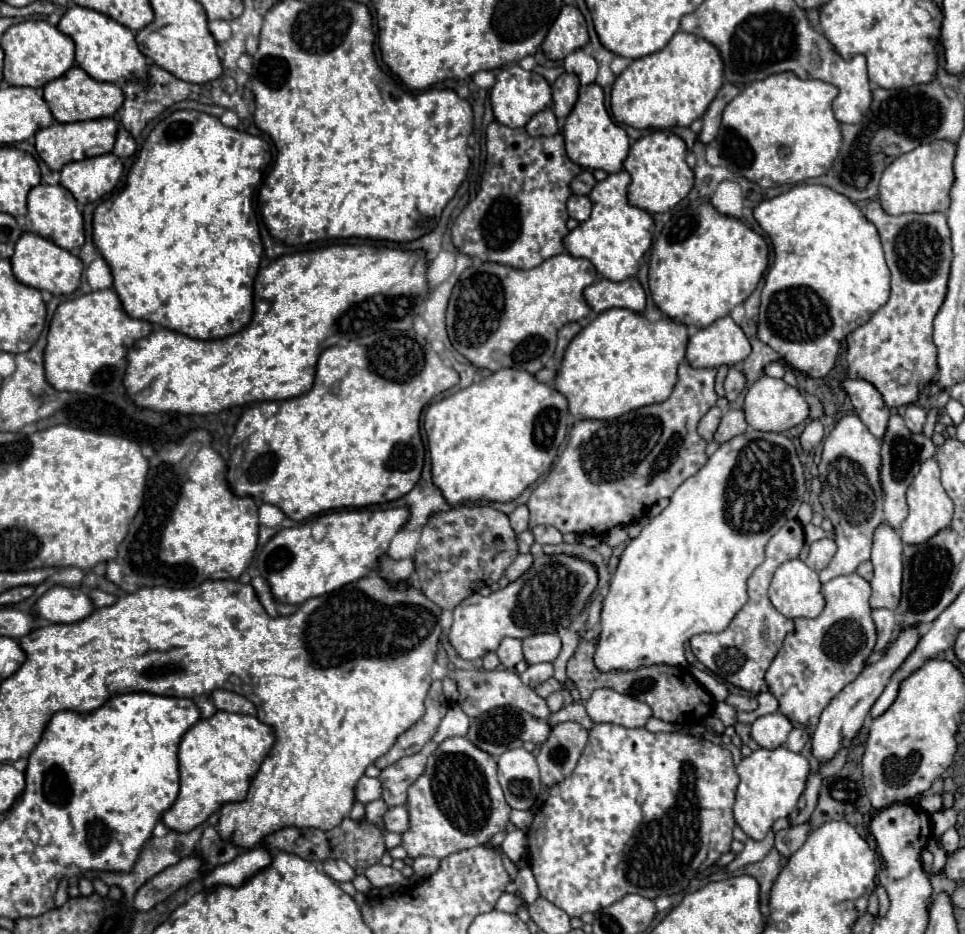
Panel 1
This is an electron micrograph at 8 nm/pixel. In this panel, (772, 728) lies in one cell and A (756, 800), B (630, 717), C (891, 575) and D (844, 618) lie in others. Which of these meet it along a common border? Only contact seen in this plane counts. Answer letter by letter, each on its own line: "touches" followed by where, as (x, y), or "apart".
A: touches (769, 749)
B: apart
C: apart
D: touches (787, 717)

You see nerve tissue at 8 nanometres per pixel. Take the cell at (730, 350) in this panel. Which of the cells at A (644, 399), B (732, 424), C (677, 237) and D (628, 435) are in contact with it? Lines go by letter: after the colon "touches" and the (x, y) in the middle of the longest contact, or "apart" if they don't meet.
A: touches (686, 346)
B: apart
C: touches (712, 322)
D: touches (699, 367)

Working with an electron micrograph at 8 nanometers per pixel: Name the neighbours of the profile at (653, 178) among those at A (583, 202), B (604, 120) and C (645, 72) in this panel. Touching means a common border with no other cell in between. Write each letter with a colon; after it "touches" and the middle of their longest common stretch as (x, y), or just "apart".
A: apart
B: touches (627, 155)
C: touches (660, 128)

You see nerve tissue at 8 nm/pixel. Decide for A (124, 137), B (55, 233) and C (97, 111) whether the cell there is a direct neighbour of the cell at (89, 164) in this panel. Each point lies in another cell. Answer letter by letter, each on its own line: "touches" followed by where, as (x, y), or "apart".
A: touches (117, 156)
B: touches (71, 194)
C: apart

